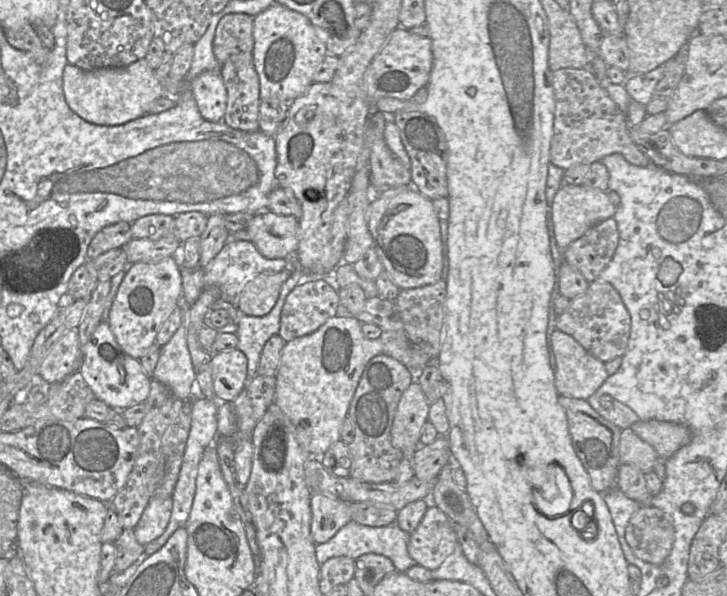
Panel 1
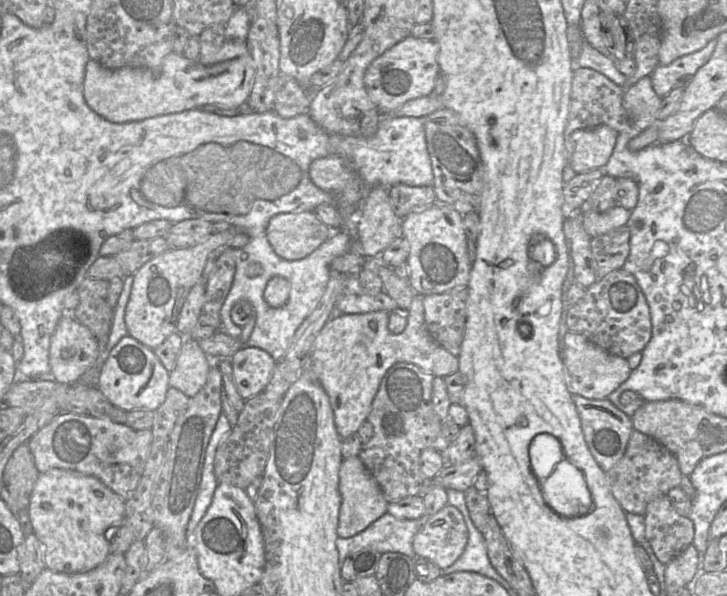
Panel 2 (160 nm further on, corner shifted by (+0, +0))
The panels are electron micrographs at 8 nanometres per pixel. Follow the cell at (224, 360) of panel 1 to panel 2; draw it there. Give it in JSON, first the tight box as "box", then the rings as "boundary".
{"box":[229,345,278,400],"boundary":[[[246,345],[237,350],[229,361],[234,384],[245,400],[265,390],[278,362],[268,352]]]}

